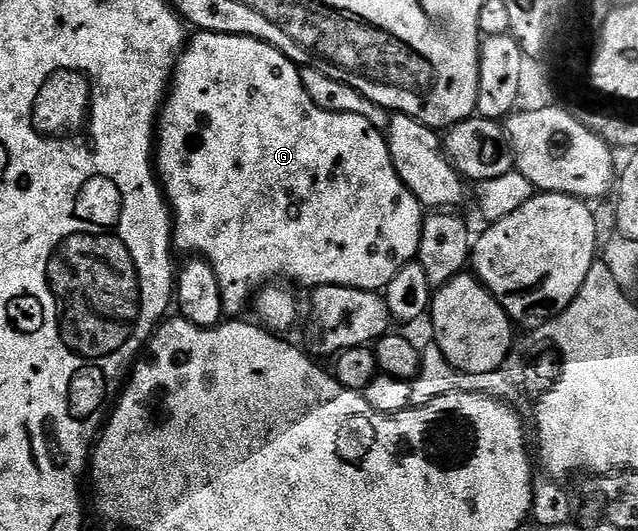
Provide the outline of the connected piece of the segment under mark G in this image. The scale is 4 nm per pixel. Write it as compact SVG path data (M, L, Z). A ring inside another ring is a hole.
M224 30L198 31L196 35L178 55L177 67L173 69L173 78L165 103L161 105L155 129L155 171L171 213L172 247L178 253L189 252L185 254L192 254L209 263L211 270L215 272L215 278L219 280L223 310L229 318L240 317L241 311L248 304L250 307L255 293L270 282L306 284L306 289L309 290L322 288L325 284L358 288L368 292L388 288L391 278L395 278L395 274L399 274L403 266L416 261L423 209L415 194L407 190L391 162L386 133L359 114L332 112L315 106L315 102L311 102L311 94L307 94L303 86L301 68L267 42L257 40L253 36L230 36Z

